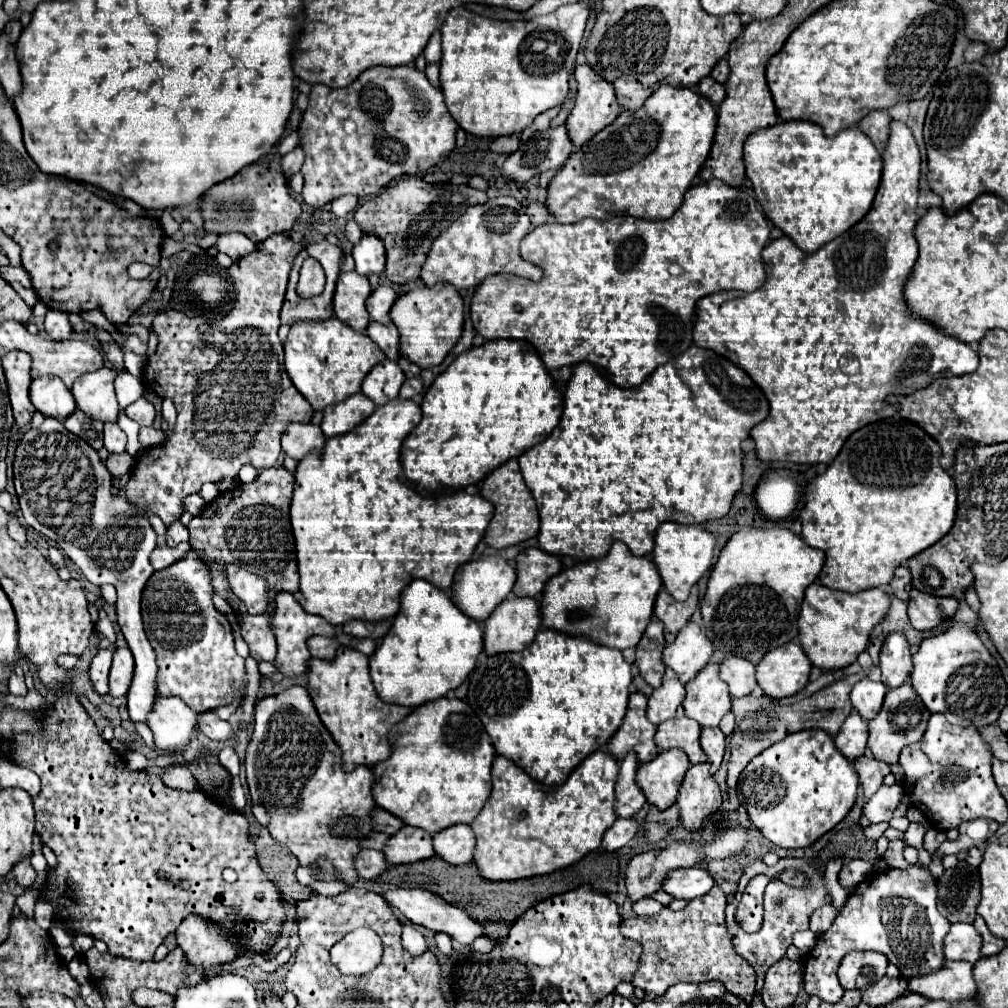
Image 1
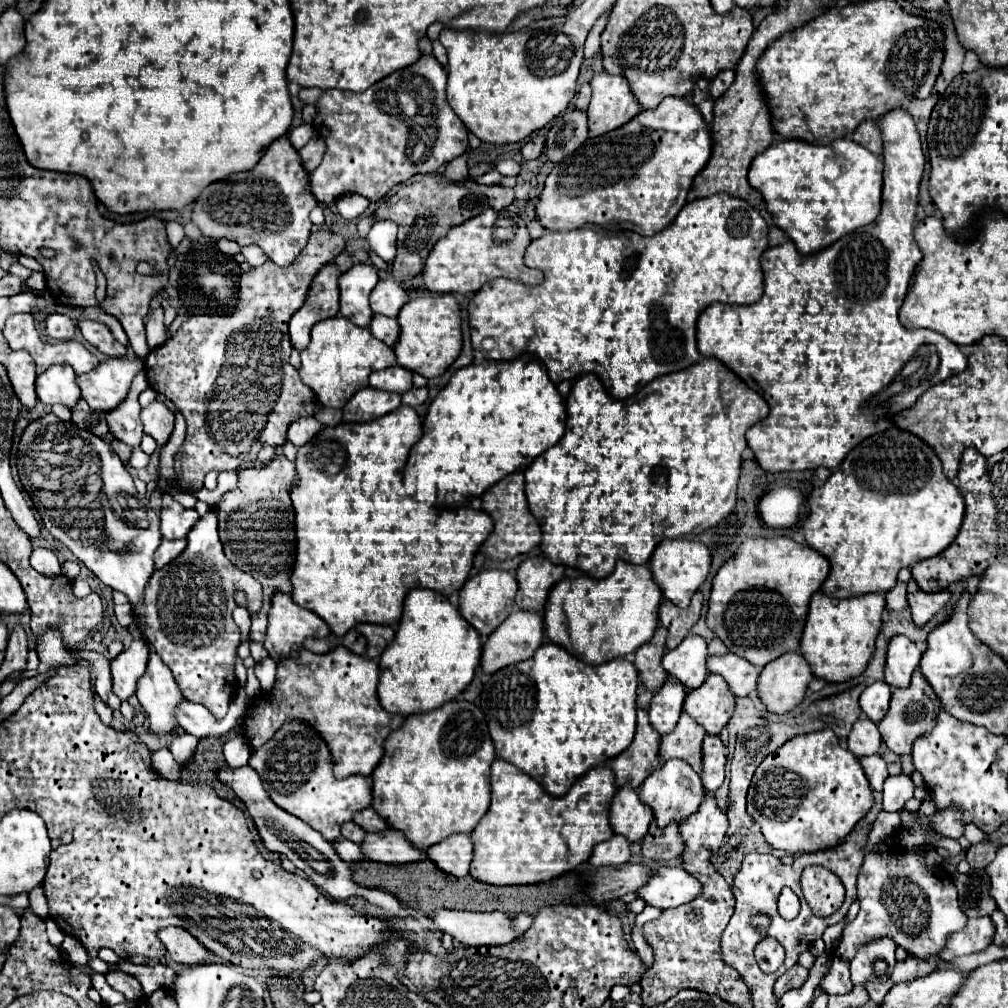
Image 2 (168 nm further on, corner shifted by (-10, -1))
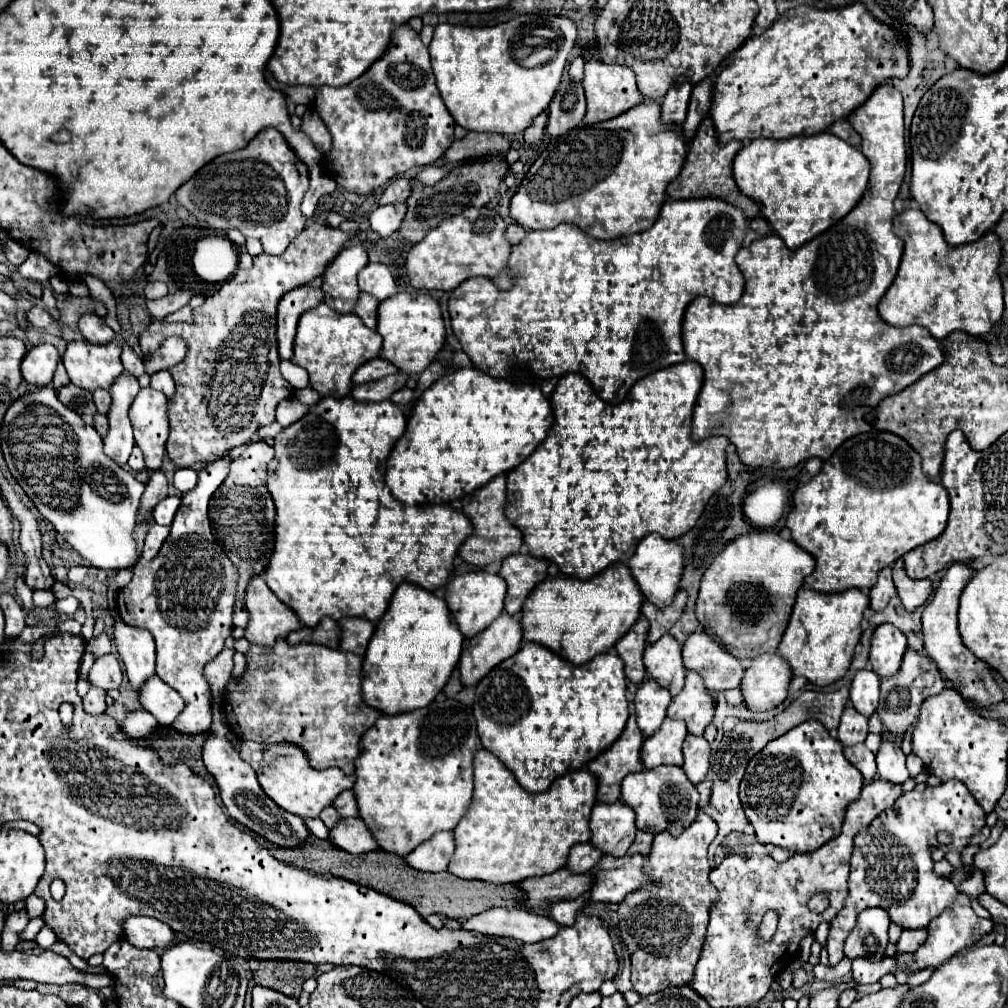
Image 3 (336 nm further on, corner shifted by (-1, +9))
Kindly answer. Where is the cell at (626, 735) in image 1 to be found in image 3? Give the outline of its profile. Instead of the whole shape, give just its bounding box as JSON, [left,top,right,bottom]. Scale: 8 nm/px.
[587,714,645,802]

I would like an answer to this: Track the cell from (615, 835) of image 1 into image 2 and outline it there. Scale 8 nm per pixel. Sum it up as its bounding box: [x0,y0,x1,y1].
[590,836,630,866]

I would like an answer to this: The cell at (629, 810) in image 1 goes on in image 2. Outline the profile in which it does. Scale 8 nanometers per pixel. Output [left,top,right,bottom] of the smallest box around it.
[608,784,652,842]

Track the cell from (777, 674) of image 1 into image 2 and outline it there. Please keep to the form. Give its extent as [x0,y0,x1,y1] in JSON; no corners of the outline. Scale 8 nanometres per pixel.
[758,652,812,714]

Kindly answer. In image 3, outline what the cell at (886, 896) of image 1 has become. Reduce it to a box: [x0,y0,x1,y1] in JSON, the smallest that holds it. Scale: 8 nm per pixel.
[827,780,985,966]

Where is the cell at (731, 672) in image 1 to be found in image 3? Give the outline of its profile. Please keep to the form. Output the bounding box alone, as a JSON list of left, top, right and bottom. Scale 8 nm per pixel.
[683,634,743,692]

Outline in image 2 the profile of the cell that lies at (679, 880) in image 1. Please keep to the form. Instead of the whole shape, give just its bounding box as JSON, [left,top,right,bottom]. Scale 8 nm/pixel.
[636,866,700,908]

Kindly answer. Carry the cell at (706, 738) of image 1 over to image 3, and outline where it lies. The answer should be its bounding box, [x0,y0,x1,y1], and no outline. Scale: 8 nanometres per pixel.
[683,734,711,784]

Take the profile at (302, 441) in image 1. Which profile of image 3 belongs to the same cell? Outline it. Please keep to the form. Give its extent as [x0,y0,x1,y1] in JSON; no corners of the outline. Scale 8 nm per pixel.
[277,398,307,428]

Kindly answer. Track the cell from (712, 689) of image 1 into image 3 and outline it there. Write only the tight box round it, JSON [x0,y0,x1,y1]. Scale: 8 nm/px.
[667,670,715,736]

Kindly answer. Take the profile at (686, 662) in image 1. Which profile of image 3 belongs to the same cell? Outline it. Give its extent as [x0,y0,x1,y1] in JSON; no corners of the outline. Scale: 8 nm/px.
[643,634,687,696]

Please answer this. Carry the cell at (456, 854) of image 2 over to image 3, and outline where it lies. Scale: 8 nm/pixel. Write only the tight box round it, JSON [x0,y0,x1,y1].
[405,832,455,872]

